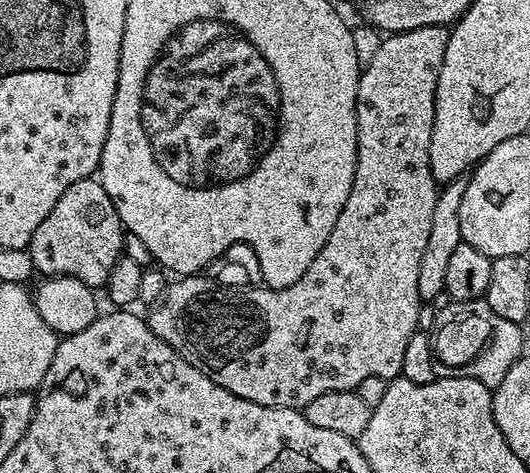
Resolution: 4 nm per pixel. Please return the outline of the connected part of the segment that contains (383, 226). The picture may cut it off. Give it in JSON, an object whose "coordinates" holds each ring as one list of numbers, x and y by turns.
{"coordinates":[[435,25,434,27,418,27,418,31,402,31,394,33,383,38,381,46,375,52,374,58,370,59,370,65,360,70,360,82,358,83,358,95,356,96,356,126,358,127,358,163,354,171,354,187,350,187,350,195,346,199,346,207,342,207,342,215,338,215,338,223,334,223,334,231,330,231,330,239,326,239,326,247,322,247,322,251,318,251,318,255,314,259,314,263,310,263,310,267,306,267,306,275,302,275,302,279,298,279,298,283,290,283,290,287,285,289,270,289,267,287,253,287,251,289,227,289,225,285,217,285,215,281,204,275,184,275,179,279,173,280,167,291,164,293,163,301,159,302,151,310,152,314,147,314,146,320,148,326,154,331,154,335,158,335,158,339,162,339,170,347,174,347,174,351,182,359,186,359,186,363,190,363,190,367,198,367,198,371,202,371,202,375,210,375,210,379,214,379,214,383,218,383,218,387,226,387,226,391,230,391,234,395,238,395,242,399,246,399,250,403,258,403,262,407,274,407,275,409,299,409,306,408,313,399,318,399,318,395,326,395,326,391,346,391,347,389,356,391,362,379,371,376,380,376,387,379,395,379,400,376,402,371,402,358,406,352,406,343,410,343,410,339,418,332,416,325,420,321,420,308,422,302,418,295,418,266,422,264,422,251,426,251,426,242,430,236,430,222,434,216,434,203,438,192,438,183,434,179,434,175,430,171,430,131,434,127,434,111,436,110,436,88,438,87,438,75,442,71,442,59,446,55,446,43,448,42,449,30,443,25]]}

